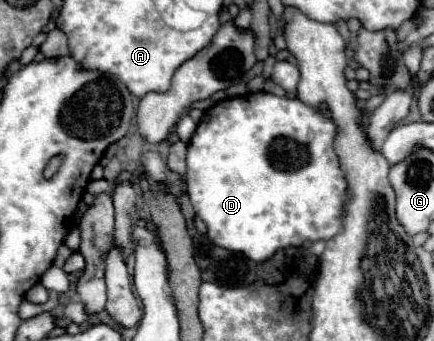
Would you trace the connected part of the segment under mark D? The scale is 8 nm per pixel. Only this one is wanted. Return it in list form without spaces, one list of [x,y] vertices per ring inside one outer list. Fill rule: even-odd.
[[[248,93],[244,97],[234,97],[234,99],[226,99],[216,103],[212,109],[208,109],[202,117],[202,121],[198,123],[198,129],[194,133],[194,137],[190,139],[188,145],[188,157],[186,157],[186,165],[188,165],[188,197],[190,203],[194,207],[194,213],[206,223],[208,227],[208,237],[214,241],[214,245],[224,247],[228,251],[234,253],[244,253],[248,259],[252,261],[264,261],[268,257],[272,257],[276,251],[280,249],[288,249],[288,247],[304,247],[306,243],[314,243],[320,239],[330,239],[336,233],[342,231],[342,203],[346,199],[346,177],[342,177],[342,169],[338,163],[338,155],[334,151],[334,135],[336,135],[336,125],[332,123],[326,105],[322,105],[320,109],[312,109],[308,105],[304,105],[298,99],[288,99],[288,97],[278,97],[274,93]]]

